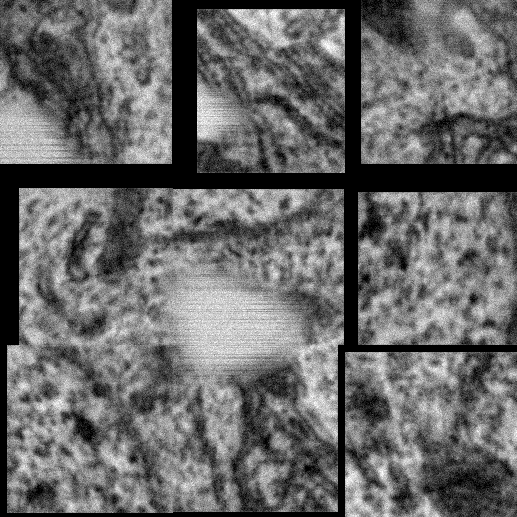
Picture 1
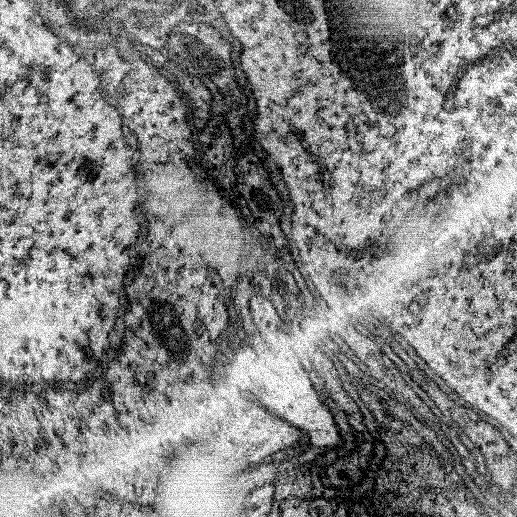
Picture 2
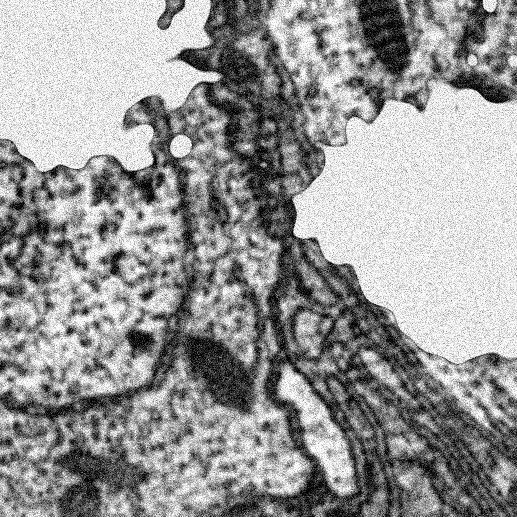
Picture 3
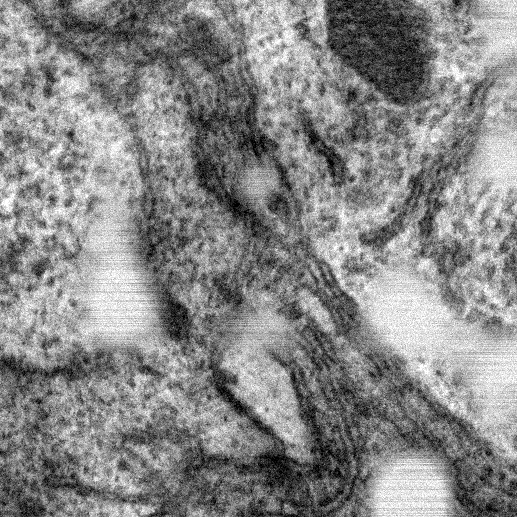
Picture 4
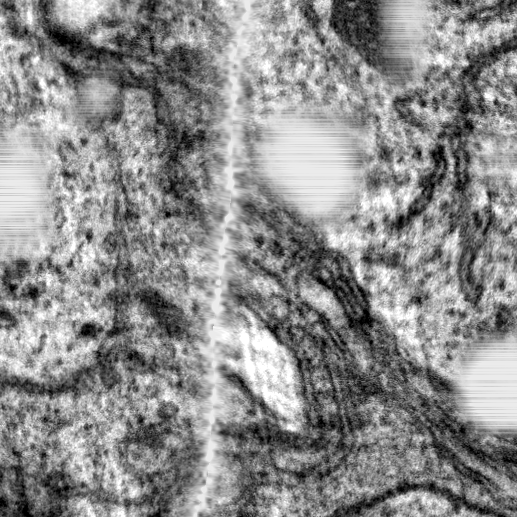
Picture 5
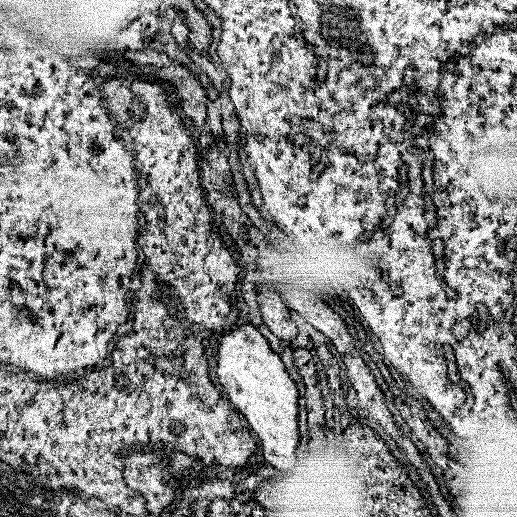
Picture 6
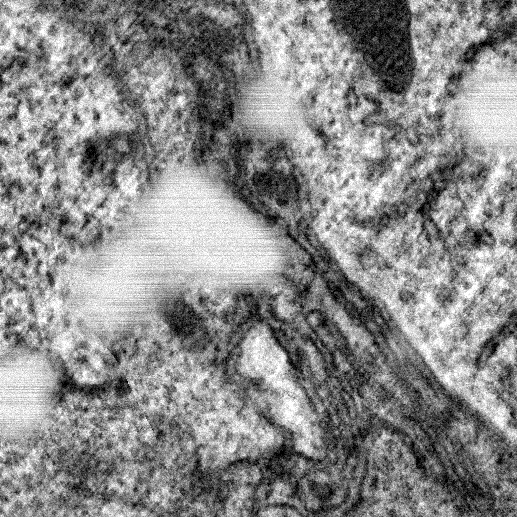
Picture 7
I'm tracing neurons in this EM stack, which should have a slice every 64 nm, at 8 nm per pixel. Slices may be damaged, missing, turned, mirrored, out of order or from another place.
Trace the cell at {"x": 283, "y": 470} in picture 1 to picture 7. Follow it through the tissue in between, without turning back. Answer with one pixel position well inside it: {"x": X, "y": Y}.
{"x": 287, "y": 302}

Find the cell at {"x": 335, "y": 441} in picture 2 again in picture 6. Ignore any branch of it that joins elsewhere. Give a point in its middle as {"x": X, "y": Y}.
{"x": 254, "y": 378}

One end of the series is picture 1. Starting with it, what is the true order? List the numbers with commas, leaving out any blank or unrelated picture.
1, 3, 7, 2, 4, 5, 6

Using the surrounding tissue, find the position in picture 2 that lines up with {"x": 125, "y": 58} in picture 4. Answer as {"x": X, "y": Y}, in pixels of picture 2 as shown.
{"x": 113, "y": 65}

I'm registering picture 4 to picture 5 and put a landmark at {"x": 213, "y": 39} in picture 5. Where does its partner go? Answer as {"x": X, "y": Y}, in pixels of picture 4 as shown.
{"x": 215, "y": 10}

